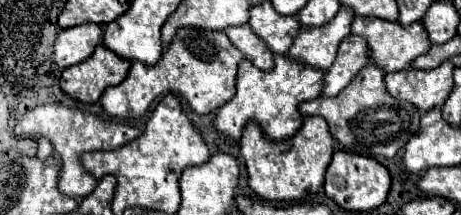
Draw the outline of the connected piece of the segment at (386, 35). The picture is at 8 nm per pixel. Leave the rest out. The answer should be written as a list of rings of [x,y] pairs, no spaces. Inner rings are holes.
[[[356,17],[352,23],[352,33],[366,37],[370,47],[370,61],[388,73],[406,69],[412,63],[412,59],[416,59],[418,55],[424,55],[432,45],[426,35],[426,29],[422,27],[422,21],[402,27],[396,21],[386,21],[378,17]]]

